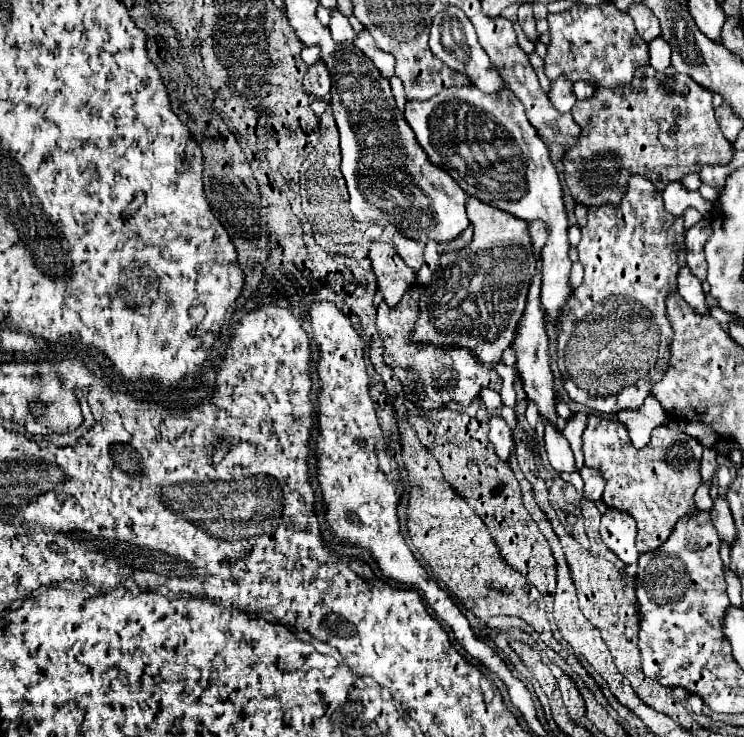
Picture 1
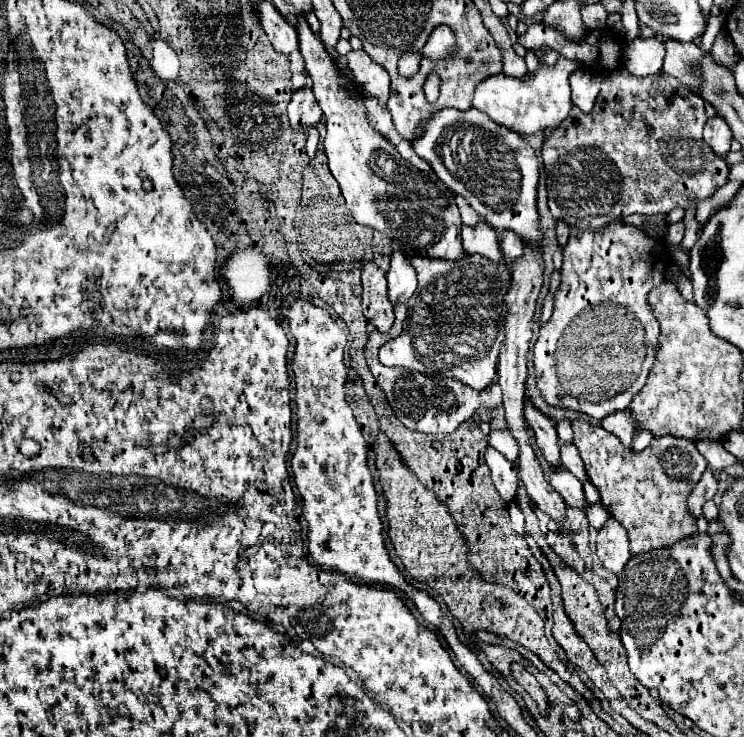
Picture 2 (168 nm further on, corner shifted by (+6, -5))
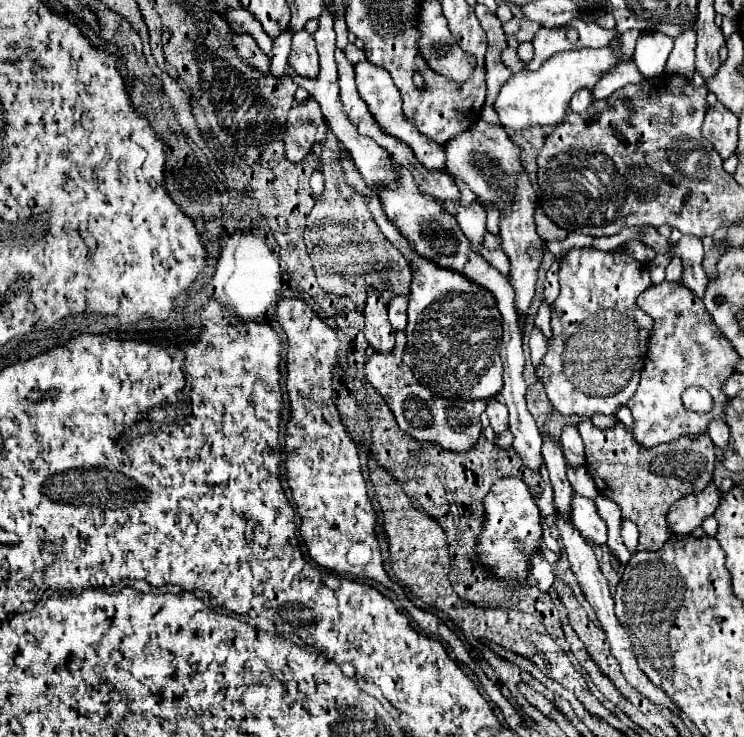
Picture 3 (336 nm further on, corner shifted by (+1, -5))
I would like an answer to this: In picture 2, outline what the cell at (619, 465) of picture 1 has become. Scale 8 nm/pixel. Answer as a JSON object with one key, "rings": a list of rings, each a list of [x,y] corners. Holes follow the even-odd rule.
{"rings":[[[574,420],[572,428],[574,444],[586,466],[588,480],[598,488],[602,506],[628,530],[632,554],[666,548],[696,534],[696,518],[688,514],[686,500],[708,468],[708,462],[692,440],[662,436],[654,438],[646,450],[632,452],[602,426]]]}

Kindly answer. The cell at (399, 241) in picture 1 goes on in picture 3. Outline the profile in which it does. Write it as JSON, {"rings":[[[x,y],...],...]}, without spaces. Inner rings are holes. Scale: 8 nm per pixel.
{"rings":[[[399,294],[399,296],[391,298],[391,302],[389,302],[389,320],[391,320],[393,330],[405,330],[407,304],[409,304],[409,296],[407,294]]]}

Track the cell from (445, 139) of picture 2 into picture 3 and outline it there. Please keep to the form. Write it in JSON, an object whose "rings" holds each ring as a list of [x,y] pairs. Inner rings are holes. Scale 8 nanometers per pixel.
{"rings":[[[477,118],[467,130],[453,136],[449,142],[445,142],[445,170],[453,176],[463,180],[469,190],[483,202],[483,206],[493,204],[501,218],[511,214],[511,206],[515,200],[517,190],[517,178],[523,172],[521,162],[521,148],[507,136],[505,128],[501,124],[489,124],[481,118]]]}

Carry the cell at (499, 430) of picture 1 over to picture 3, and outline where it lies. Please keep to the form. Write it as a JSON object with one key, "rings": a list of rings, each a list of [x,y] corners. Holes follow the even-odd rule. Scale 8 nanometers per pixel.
{"rings":[[[517,476],[497,480],[485,496],[485,526],[479,536],[477,556],[499,578],[525,578],[531,550],[541,546],[541,518],[527,484]]]}

